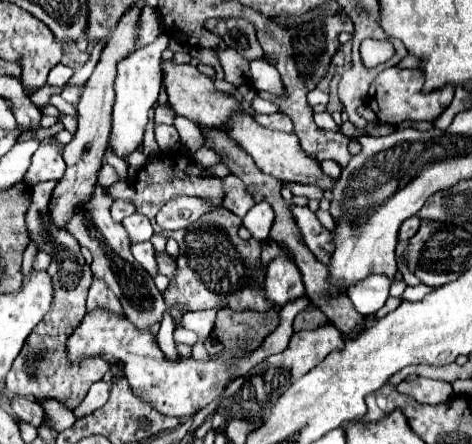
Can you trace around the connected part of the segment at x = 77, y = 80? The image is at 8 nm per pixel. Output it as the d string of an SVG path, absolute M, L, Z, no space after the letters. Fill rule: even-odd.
M107 37L101 39L93 48L88 61L82 66L81 70L75 72L73 76L70 78L68 84L70 86L78 86L82 87L84 83L88 80L90 75L92 74L97 62L100 59L100 55L102 49L105 45L105 41Z

